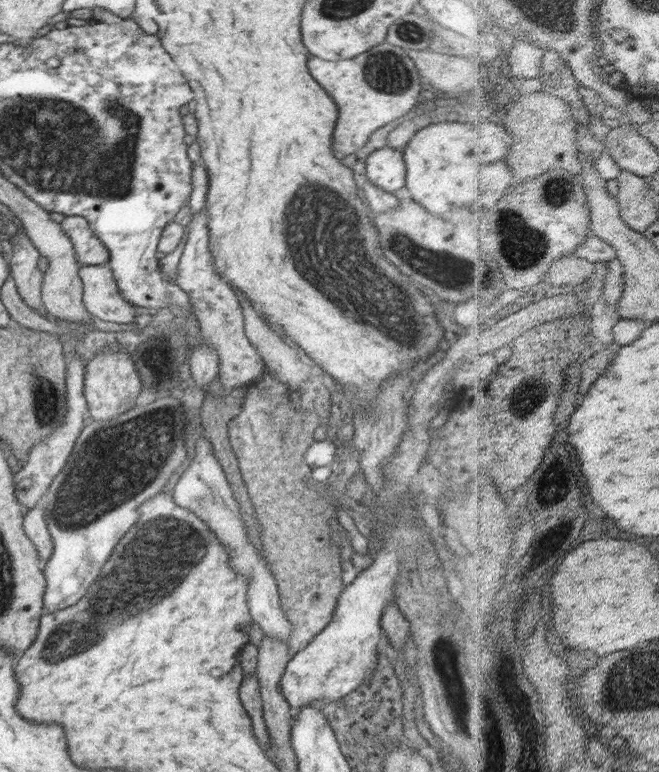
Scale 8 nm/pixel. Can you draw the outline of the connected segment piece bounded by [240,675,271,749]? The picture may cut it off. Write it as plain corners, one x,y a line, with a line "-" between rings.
246,675
242,686
240,686
240,700
248,712
254,726
254,736
264,748
271,748
271,738
265,725
263,702
257,675

